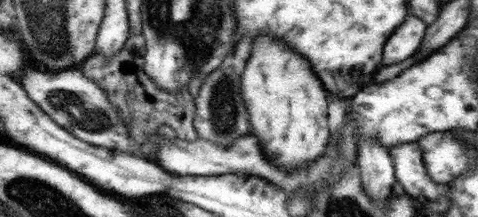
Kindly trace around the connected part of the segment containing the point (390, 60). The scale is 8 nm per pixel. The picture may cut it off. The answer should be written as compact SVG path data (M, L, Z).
M406 17L406 21L394 31L394 35L386 41L384 55L382 55L382 65L392 65L398 61L404 61L418 51L422 45L426 33L426 23L418 17Z

